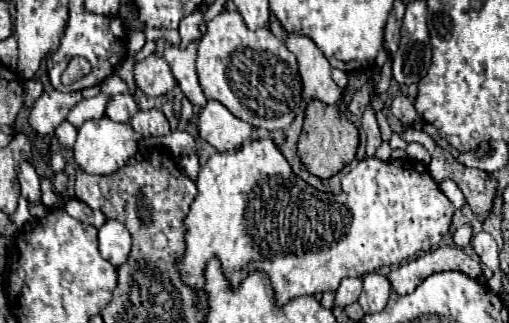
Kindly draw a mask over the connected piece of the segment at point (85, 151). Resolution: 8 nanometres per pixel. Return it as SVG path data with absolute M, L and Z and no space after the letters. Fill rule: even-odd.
M103 116L99 120L87 120L79 128L73 152L75 152L77 164L85 172L89 172L89 174L111 174L117 168L121 168L131 156L135 156L139 142L141 142L141 136L131 126L121 124L121 122L113 122L107 116Z

